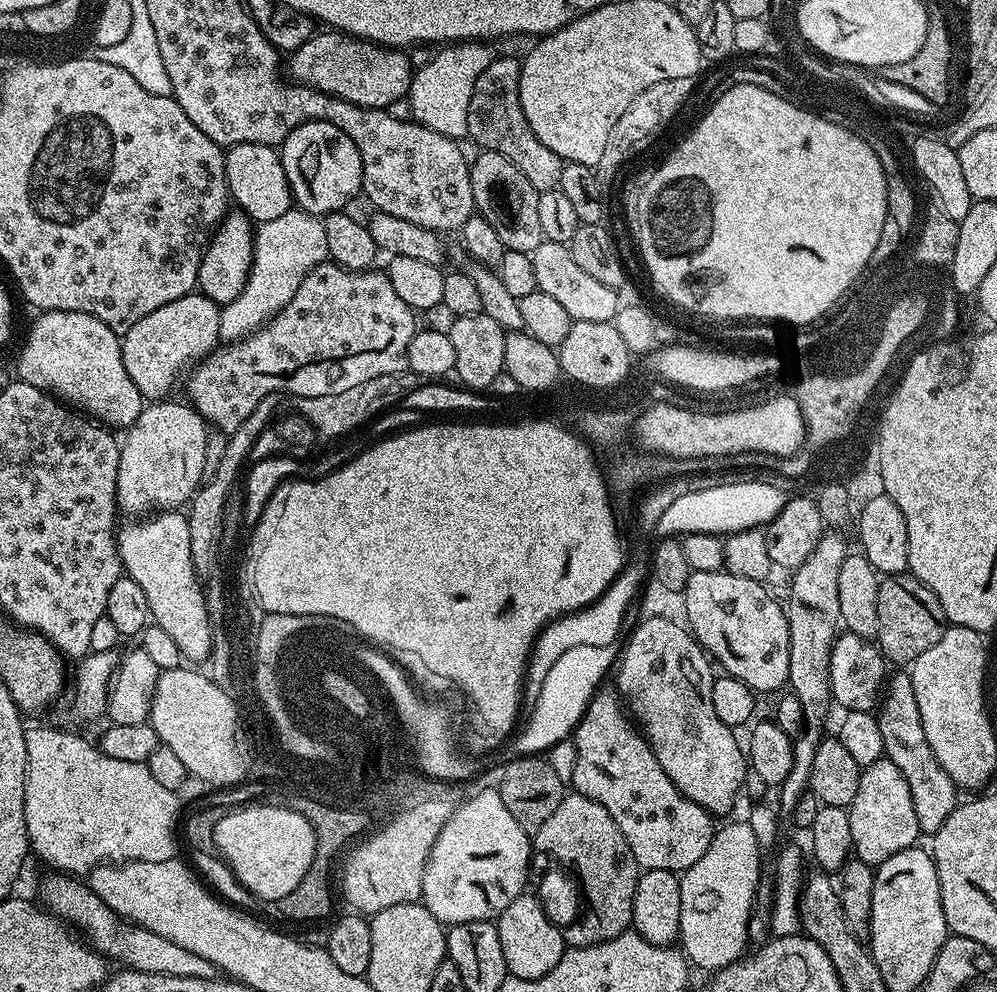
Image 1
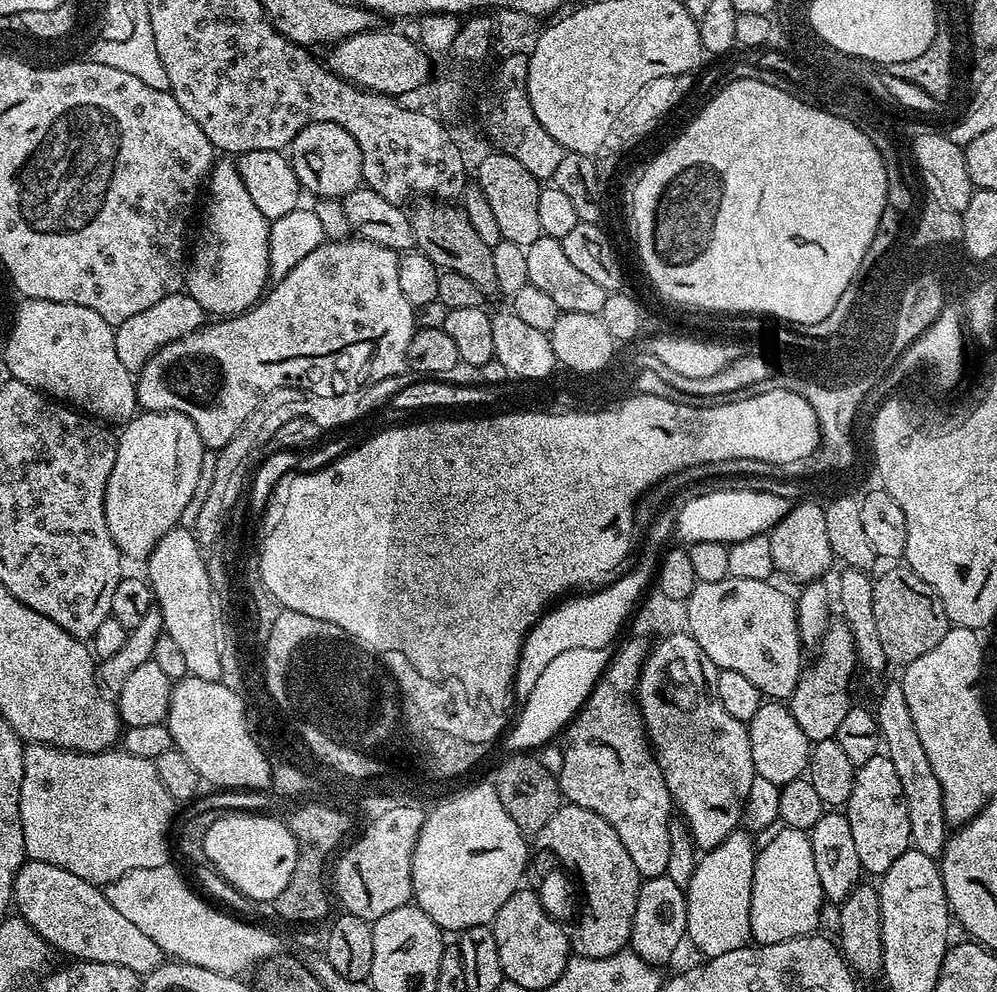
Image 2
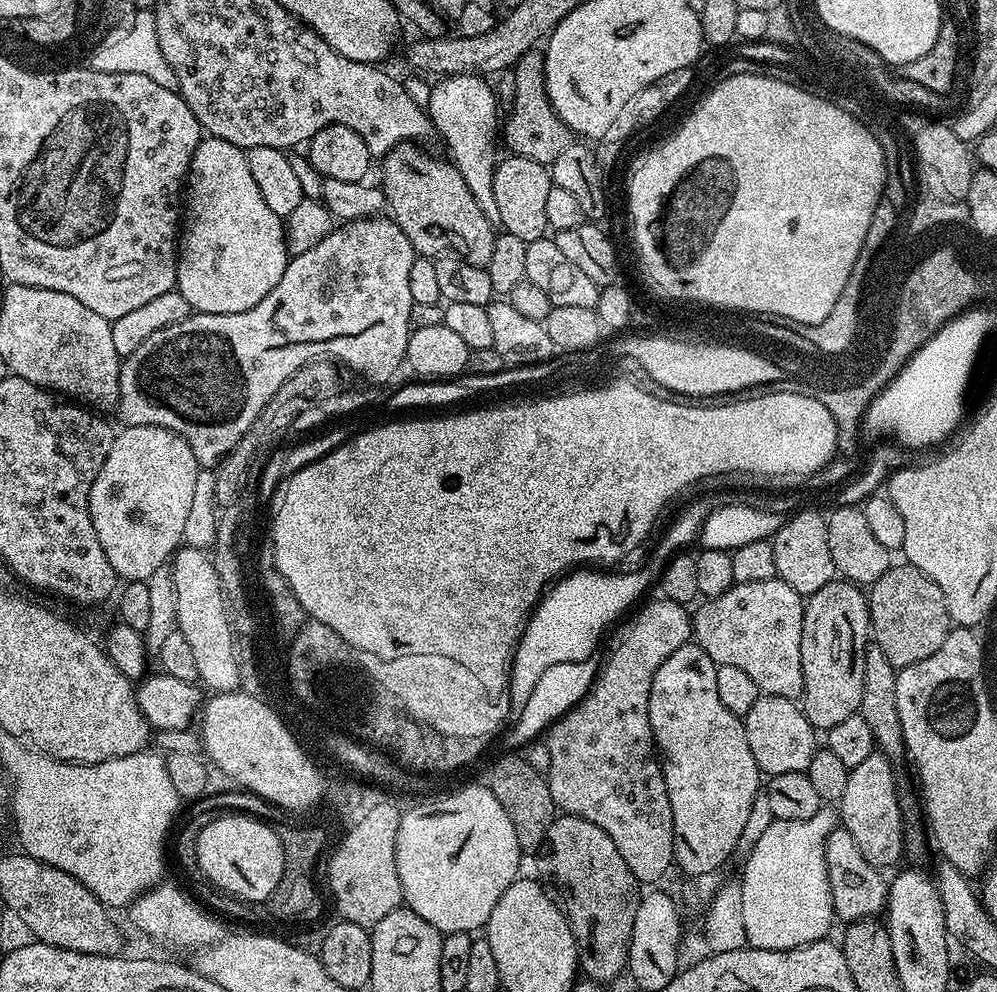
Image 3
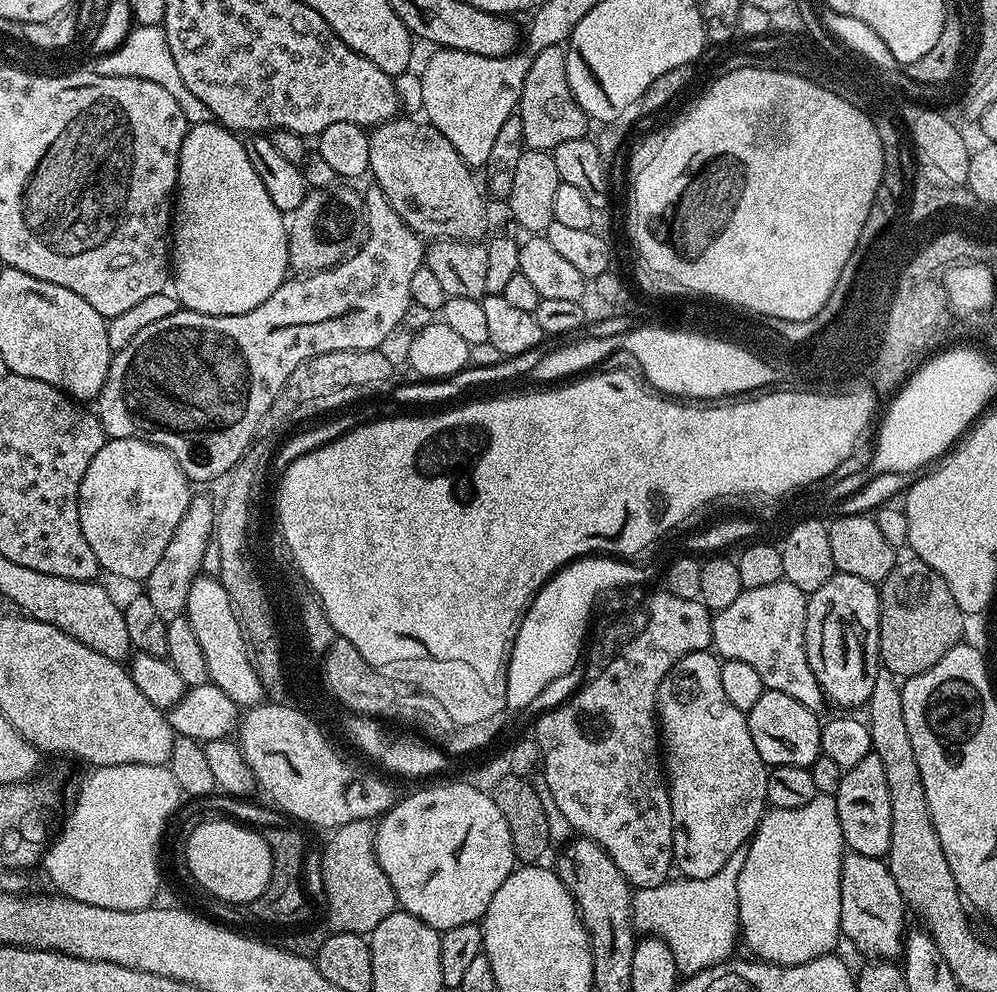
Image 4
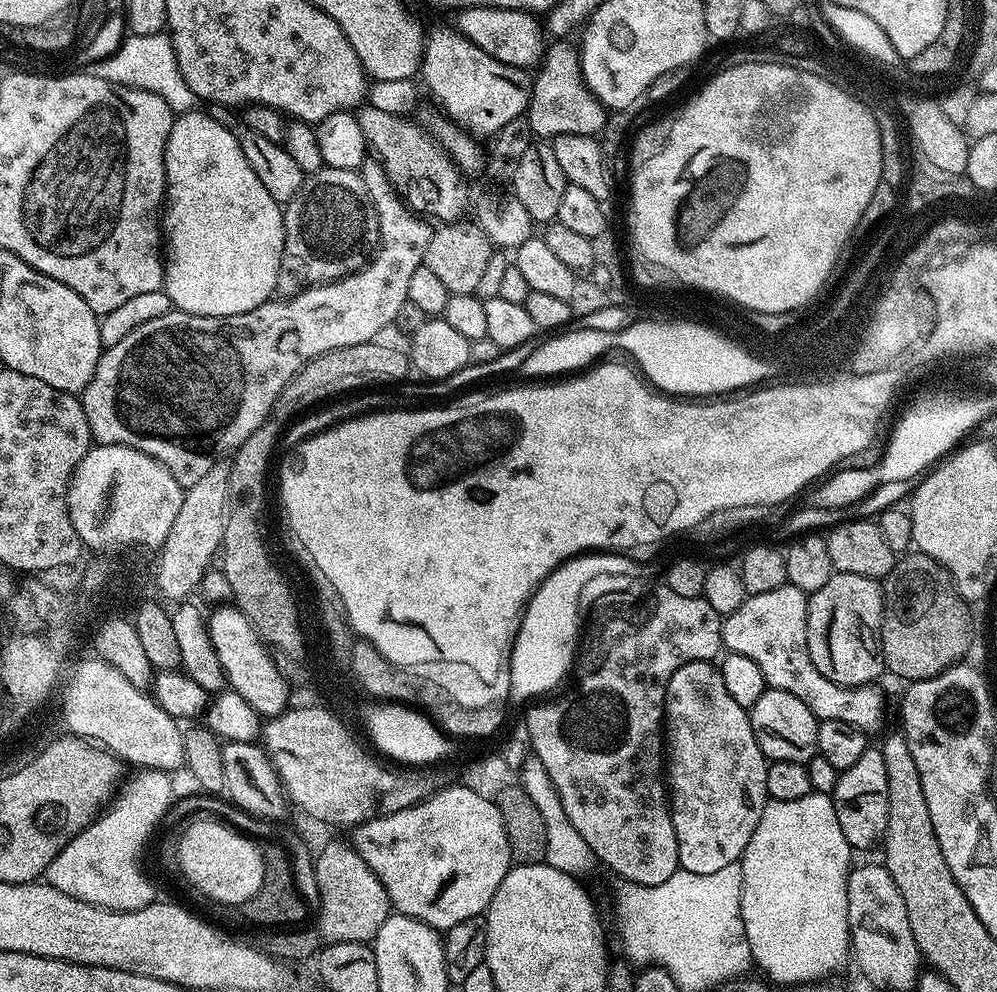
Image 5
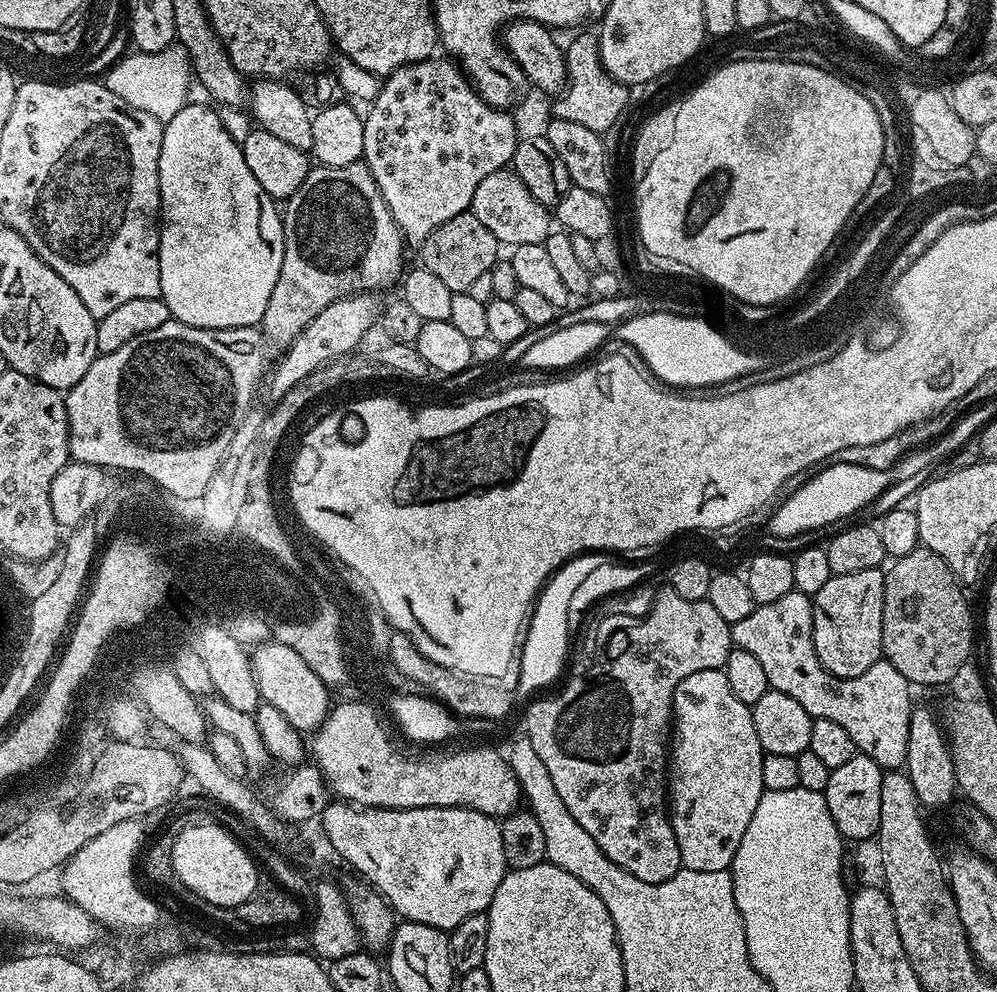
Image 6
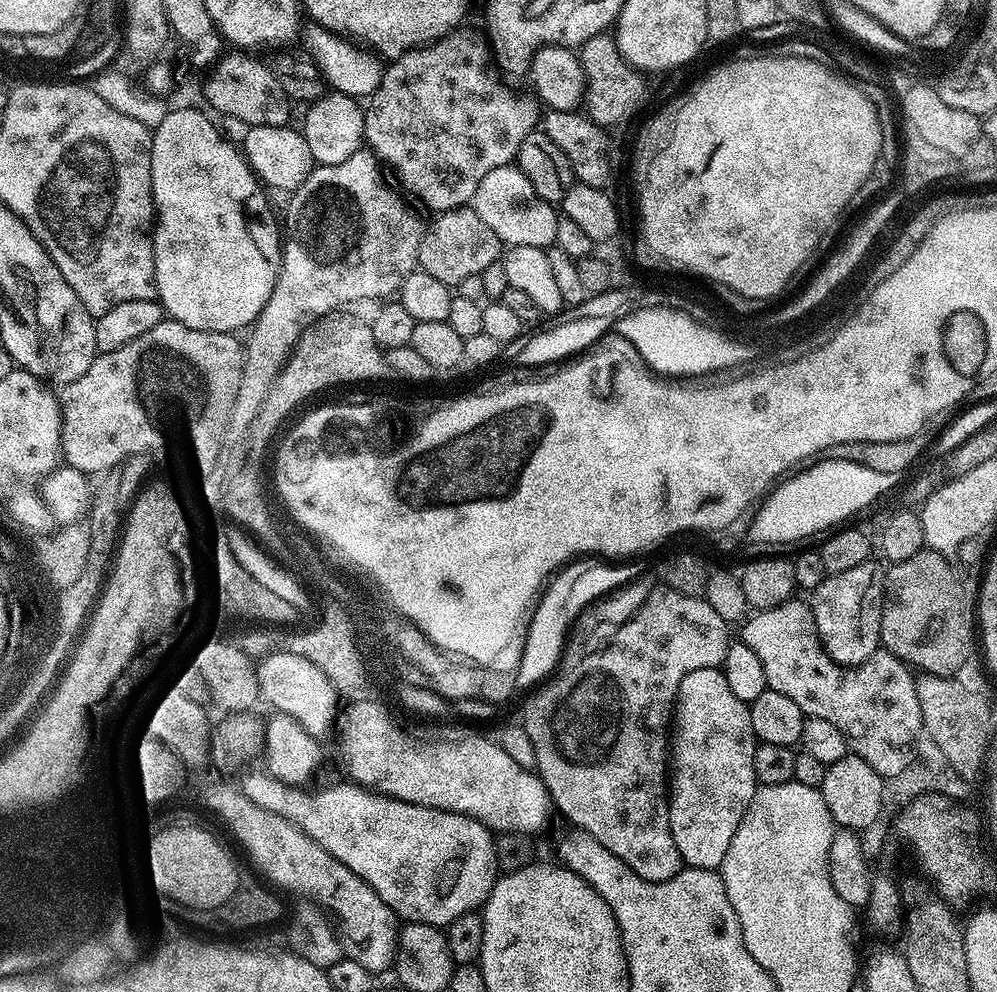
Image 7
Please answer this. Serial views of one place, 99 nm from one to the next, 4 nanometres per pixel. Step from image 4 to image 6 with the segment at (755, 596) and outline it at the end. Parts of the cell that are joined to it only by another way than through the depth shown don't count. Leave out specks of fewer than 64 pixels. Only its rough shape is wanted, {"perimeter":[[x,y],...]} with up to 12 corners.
{"perimeter":[[794,590],[731,625],[771,691],[903,769],[913,685],[890,661],[842,678]]}

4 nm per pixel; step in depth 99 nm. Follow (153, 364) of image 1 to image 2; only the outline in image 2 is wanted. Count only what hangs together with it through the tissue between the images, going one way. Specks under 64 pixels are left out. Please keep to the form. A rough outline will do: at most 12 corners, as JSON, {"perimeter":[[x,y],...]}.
{"perimeter":[[181,290],[115,325],[114,350],[136,374],[162,346],[205,327]]}

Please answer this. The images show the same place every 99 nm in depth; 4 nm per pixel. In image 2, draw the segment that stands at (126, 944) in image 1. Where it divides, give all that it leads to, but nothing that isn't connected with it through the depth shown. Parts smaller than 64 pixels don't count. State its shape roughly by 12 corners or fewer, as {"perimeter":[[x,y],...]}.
{"perimeter":[[25,859],[20,919],[73,961],[153,972],[160,947],[97,885]]}

